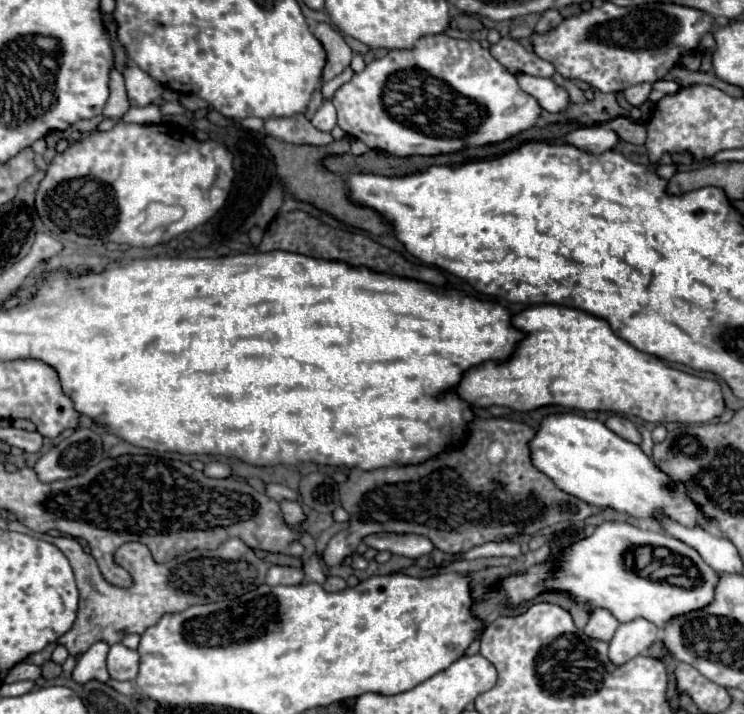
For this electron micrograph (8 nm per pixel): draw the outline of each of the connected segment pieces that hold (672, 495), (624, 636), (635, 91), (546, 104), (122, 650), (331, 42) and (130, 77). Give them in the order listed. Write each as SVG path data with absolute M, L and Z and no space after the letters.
M576 413L548 415L530 443L530 449L532 463L546 473L556 487L588 505L610 507L634 519L656 521L656 517L672 517L672 521L680 521L682 525L708 527L708 521L700 517L700 509L696 509L680 489L668 489L668 477L652 465L652 459L644 455L638 445L624 441L596 419L580 417Z
M634 619L628 623L622 623L612 641L610 641L610 659L616 665L622 665L636 655L644 653L658 637L660 629L652 625L648 619Z
M640 83L640 85L628 87L628 89L624 91L624 97L626 97L626 101L632 103L632 105L642 105L642 103L646 101L650 89L652 89L650 83Z
M522 73L518 75L518 83L526 93L538 99L542 109L550 113L568 111L568 107L572 105L568 91L564 87L558 87L552 79L542 79L542 77L532 77L532 75Z
M116 643L108 653L108 673L116 681L134 681L140 667L140 653Z
M318 23L314 29L314 35L324 45L324 49L328 53L328 63L322 73L322 81L330 81L332 77L340 75L350 65L352 49L342 39L342 35L338 31L334 31L328 23Z
M130 63L124 69L124 79L126 79L126 89L128 89L130 105L134 105L134 107L146 107L150 103L162 101L164 87L156 79L148 77L148 73L144 73L134 63Z

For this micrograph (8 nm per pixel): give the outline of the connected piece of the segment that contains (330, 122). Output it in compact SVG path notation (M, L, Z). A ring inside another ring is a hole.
M324 101L318 113L312 119L312 125L324 133L330 133L336 127L336 109L330 101Z

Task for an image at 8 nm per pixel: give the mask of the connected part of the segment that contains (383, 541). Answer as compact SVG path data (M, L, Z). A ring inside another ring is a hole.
M374 533L374 535L368 535L364 539L364 543L378 551L390 551L390 553L404 555L410 559L428 555L434 549L434 545L428 541L428 537L400 535L400 533Z

